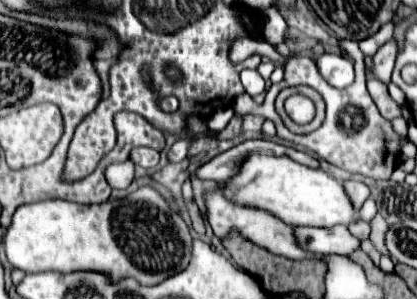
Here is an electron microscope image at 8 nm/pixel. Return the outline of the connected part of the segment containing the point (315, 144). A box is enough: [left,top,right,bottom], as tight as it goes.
[233,40,399,180]

